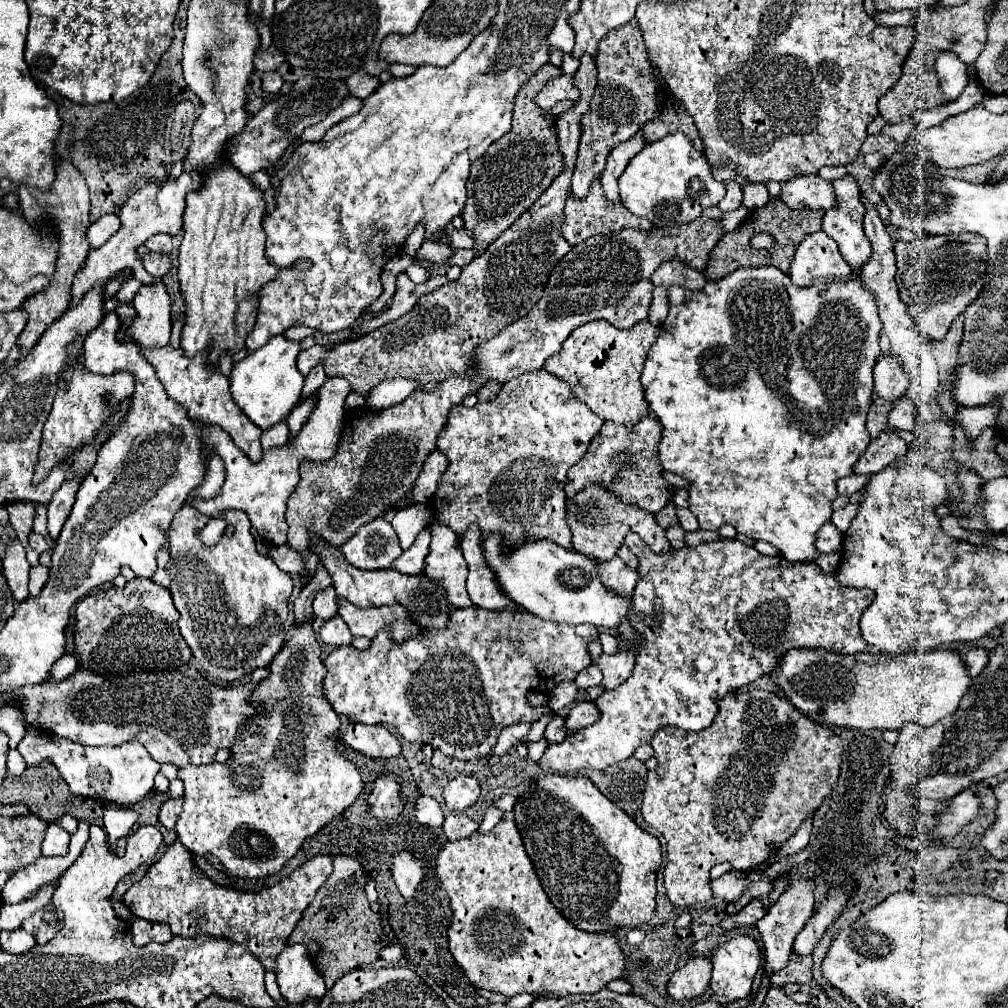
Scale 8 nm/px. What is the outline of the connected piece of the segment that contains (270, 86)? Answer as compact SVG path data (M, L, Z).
M276 70L262 74L262 88L266 92L280 92L282 86L284 86L284 78Z

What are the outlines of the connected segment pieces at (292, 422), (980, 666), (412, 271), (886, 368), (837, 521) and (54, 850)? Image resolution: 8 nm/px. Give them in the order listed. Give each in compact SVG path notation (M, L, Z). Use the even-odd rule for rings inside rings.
M314 396L308 398L308 400L304 400L304 402L300 402L300 404L290 412L290 416L288 416L288 420L286 420L288 426L290 426L290 438L300 432L300 428L302 428L302 424L306 422L306 418L308 418L308 414L310 414L312 408L314 408Z
M961 644L961 646L963 647L961 648L962 658L966 664L966 668L968 667L970 678L973 679L985 668L991 652L977 647L967 649L967 646L964 644Z
M412 264L412 266L406 270L406 274L408 274L410 280L416 282L416 284L422 284L422 282L428 280L428 270L426 270L424 266L420 266L420 264Z
M882 354L874 366L874 392L890 402L906 394L910 376L906 374L902 362L892 354Z
M846 504L844 508L840 508L832 514L832 522L840 532L846 532L850 528L850 522L854 516L856 516L856 504Z
M54 822L48 824L42 842L42 856L64 856L68 852L68 842L70 834L62 826Z

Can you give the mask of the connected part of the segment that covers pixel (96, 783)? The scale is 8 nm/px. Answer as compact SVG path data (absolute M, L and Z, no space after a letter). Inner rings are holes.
M28 728L26 736L18 744L18 752L24 756L28 766L37 766L42 760L50 758L74 794L80 794L84 798L108 800L118 806L140 802L152 790L154 778L160 771L160 764L138 742L128 742L114 748L82 746L72 740L52 736L47 731Z

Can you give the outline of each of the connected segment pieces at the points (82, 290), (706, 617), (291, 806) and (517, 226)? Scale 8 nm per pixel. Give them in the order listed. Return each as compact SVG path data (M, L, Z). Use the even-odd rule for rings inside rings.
M182 172L182 176L176 178L174 182L148 184L144 190L132 194L128 198L128 202L124 204L124 208L120 208L120 222L122 222L120 230L116 234L112 234L112 238L104 246L90 250L88 260L84 262L84 268L80 268L80 272L76 272L76 280L72 286L72 304L68 308L74 308L90 288L106 282L108 278L112 278L114 274L124 268L140 268L140 262L136 258L138 244L146 242L154 234L166 233L170 236L178 234L182 228L184 198L188 192L196 190L196 188L200 188L200 176L196 172Z
M626 536L624 544L638 558L640 580L632 596L630 624L646 642L636 656L636 666L630 678L614 690L604 690L596 700L602 716L596 724L568 734L562 742L550 744L540 758L544 770L564 774L580 770L604 770L634 754L642 744L650 744L660 728L674 726L686 732L700 732L708 728L718 714L718 700L730 690L746 686L756 678L778 668L784 652L792 648L826 648L838 654L868 652L868 644L860 636L858 620L874 600L868 588L844 588L834 580L834 574L822 572L812 562L792 564L782 556L762 556L752 546L740 540L702 542L698 548L670 550L666 554L652 554L638 548L638 536ZM658 612L658 626L646 626L648 616Z
M312 620L308 624L296 624L292 638L276 654L268 672L250 696L250 704L262 708L262 712L248 718L246 726L240 728L240 736L236 736L230 748L230 758L224 764L184 766L178 772L186 788L184 808L176 822L180 842L196 856L216 856L228 872L244 880L258 880L280 872L306 838L314 836L324 824L330 824L334 816L342 816L364 794L360 772L336 750L340 718L322 692L326 668L320 660L320 644L312 630ZM254 832L272 842L270 856L260 858L254 854L248 842Z
M584 54L580 58L580 68L574 74L574 84L580 90L580 102L574 108L570 108L568 112L564 112L556 124L558 150L564 156L564 170L560 172L560 176L556 176L556 180L552 180L548 190L532 204L532 208L528 208L528 212L524 212L504 234L500 234L480 256L476 256L476 260L472 260L472 264L464 266L458 280L448 282L448 284L436 288L434 292L422 296L416 302L416 306L410 312L406 312L404 316L400 316L398 320L392 320L392 322L356 338L356 340L336 344L334 348L326 348L326 346L316 344L312 348L300 351L297 357L297 368L302 376L306 376L316 364L324 364L326 376L348 378L352 388L364 396L368 396L374 386L378 386L380 382L390 380L390 378L408 378L408 380L414 380L416 384L426 384L432 380L434 382L446 380L448 376L466 376L472 370L472 352L476 352L476 348L484 340L490 340L502 328L512 324L512 320L520 320L520 316L530 312L532 304L536 304L536 300L540 300L544 284L548 282L548 276L552 274L552 268L572 248L562 238L562 232L558 232L558 230L564 224L562 222L564 202L566 202L568 192L570 192L570 178L572 178L574 164L576 164L576 152L578 152L578 140L580 140L580 116L588 110L592 92L596 88L596 62L588 54Z

